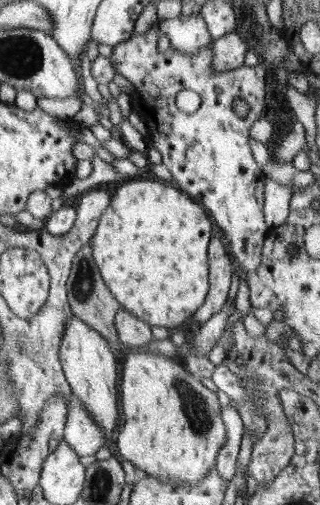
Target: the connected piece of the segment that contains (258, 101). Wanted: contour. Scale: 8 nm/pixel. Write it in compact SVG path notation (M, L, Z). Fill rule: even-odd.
M159 19L142 34L132 32L130 39L114 46L110 59L114 64L116 73L125 77L132 87L127 100L131 110L135 111L146 122L148 145L154 144L161 151L163 164L173 174L174 181L179 189L193 196L194 200L204 204L208 208L209 216L213 216L214 223L221 234L225 236L226 244L231 252L235 267L241 274L249 274L255 271L260 264L261 250L268 228L263 222L263 176L253 160L253 148L251 138L251 126L253 122L263 114L263 96L265 96L264 77L267 69L284 72L281 61L287 54L287 37L280 37L277 29L269 24L262 30L259 36L259 46L263 50L263 59L254 67L242 67L230 71L216 71L214 69L214 42L200 52L186 53L169 46L164 52L159 52L159 34L162 33ZM181 90L193 90L202 100L197 111L185 113L177 108L177 94ZM237 98L245 98L251 104L251 114L247 118L241 118L233 110L233 102Z

